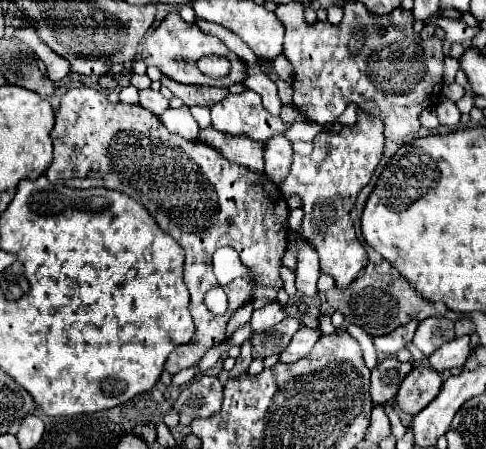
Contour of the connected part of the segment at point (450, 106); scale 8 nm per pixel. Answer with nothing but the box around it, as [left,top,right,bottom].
[435,97,461,125]

